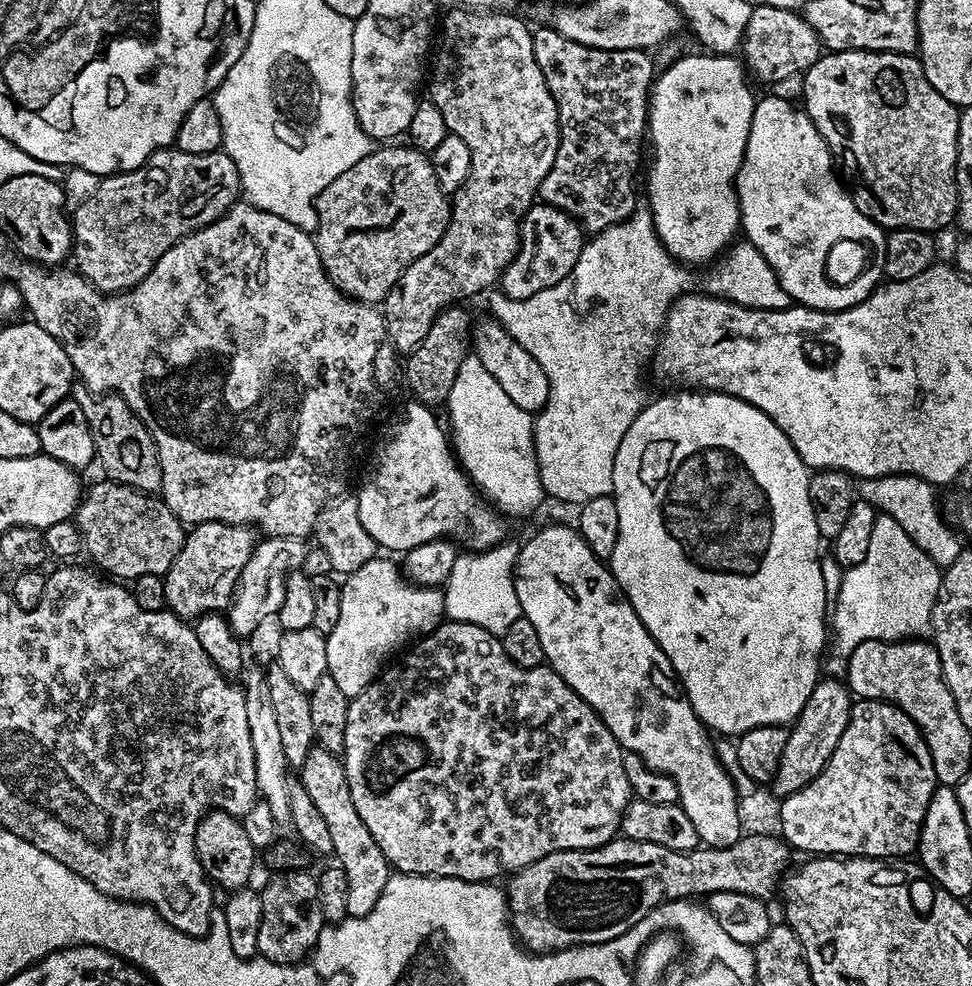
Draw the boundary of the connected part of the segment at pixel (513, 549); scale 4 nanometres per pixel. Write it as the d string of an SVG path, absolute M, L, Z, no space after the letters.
M509 542L495 544L483 550L468 550L457 555L454 570L443 585L444 611L449 621L482 626L491 636L501 638L512 623L522 615L516 593L517 545Z

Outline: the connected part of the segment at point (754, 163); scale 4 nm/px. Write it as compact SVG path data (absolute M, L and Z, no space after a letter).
M760 96L754 106L754 114L750 118L750 134L746 138L746 154L742 158L742 166L736 175L736 197L740 207L740 226L747 243L753 244L770 262L778 282L784 290L784 295L789 301L806 308L817 308L823 312L841 312L847 308L853 308L855 304L861 304L870 293L875 292L884 276L884 242L885 229L875 224L862 210L858 210L856 203L852 201L852 192L842 183L837 169L834 167L832 151L828 143L822 138L822 134L814 126L814 122L804 111L803 107L791 104L784 96Z

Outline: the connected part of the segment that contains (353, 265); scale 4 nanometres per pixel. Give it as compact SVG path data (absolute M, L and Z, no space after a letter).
M396 146L377 147L370 154L366 154L366 158L362 158L362 162L354 162L354 166L350 166L350 170L346 170L346 174L338 174L338 178L334 178L334 182L330 182L330 186L326 186L326 190L322 190L322 194L316 197L315 203L318 226L314 233L314 239L318 254L322 258L324 272L341 292L345 292L354 300L361 300L363 304L373 306L383 302L390 294L390 290L399 284L400 276L410 266L410 262L422 258L422 254L426 254L442 238L442 234L446 234L448 223L452 217L449 197L442 190L442 186L438 186L438 178L434 174L431 159L425 153L411 146L405 146L405 148L392 147Z

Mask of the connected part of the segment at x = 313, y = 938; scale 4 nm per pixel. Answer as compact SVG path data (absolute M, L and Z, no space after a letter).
M280 872L268 880L260 894L260 925L256 952L275 964L299 964L318 942L320 929L325 927L324 912L320 908L317 877L308 872Z

